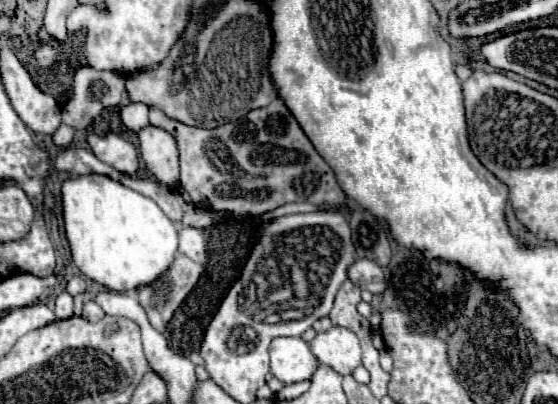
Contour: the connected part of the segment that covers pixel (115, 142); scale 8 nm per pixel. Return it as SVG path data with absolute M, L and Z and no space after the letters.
M109 133L105 137L87 135L87 143L93 149L93 153L97 155L97 159L109 163L117 171L133 175L139 169L137 149L133 147L133 143L125 141L123 137L119 137L115 133Z

